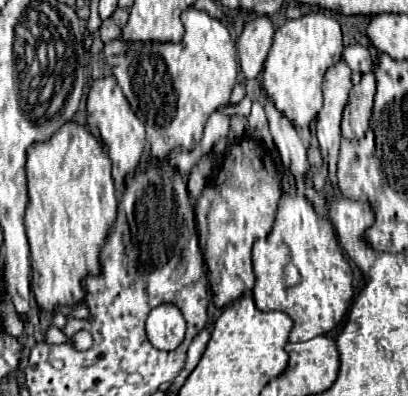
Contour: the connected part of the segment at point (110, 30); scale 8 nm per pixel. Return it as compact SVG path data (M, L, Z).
M109 18L109 20L105 20L105 22L101 24L99 34L101 34L101 40L107 44L107 42L111 42L111 40L115 40L115 38L121 36L121 28Z

